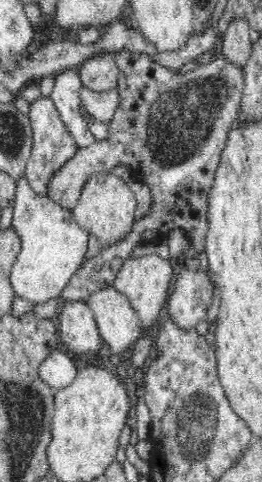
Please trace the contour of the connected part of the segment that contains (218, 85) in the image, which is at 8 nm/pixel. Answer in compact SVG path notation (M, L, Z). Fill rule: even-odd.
M220 47L212 49L209 61L205 65L182 74L153 62L152 56L140 51L121 50L112 54L118 66L117 96L119 103L109 126L107 139L93 142L88 148L79 148L74 157L52 177L48 183L48 197L54 202L72 210L78 202L85 182L94 173L111 173L115 166L125 165L131 177L137 182L145 182L152 193L151 209L147 218L136 221L131 233L116 244L101 249L94 257L85 260L81 269L77 270L69 284L63 289L58 300L61 305L67 303L86 303L99 290L112 287L123 262L129 258L134 247L144 239L157 241L157 237L167 236L172 229L183 230L193 247L204 255L204 245L208 234L208 195L214 180L214 173L221 161L221 152L228 140L228 133L233 129L237 118L237 107L243 94L243 70L225 60Z

